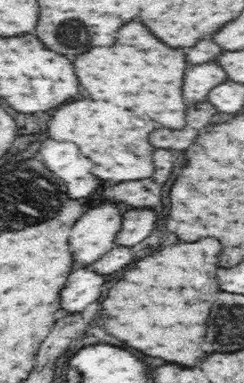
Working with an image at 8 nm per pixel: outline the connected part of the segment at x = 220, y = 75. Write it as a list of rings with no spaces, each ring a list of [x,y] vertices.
[[[216,62],[201,63],[193,65],[185,71],[185,81],[183,81],[183,97],[189,103],[199,103],[207,99],[207,93],[215,87],[228,81],[228,75]]]

